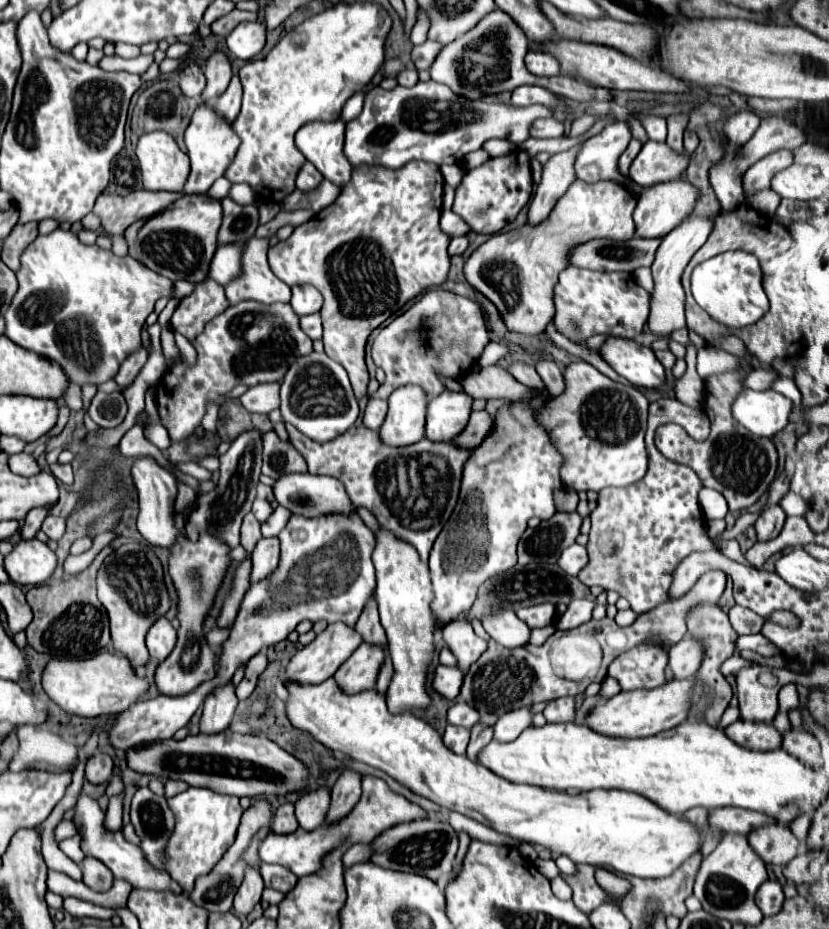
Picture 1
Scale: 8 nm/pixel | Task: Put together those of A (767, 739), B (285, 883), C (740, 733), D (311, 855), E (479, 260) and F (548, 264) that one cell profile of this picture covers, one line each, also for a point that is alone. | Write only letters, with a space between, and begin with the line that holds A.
A C
B
D
E F

